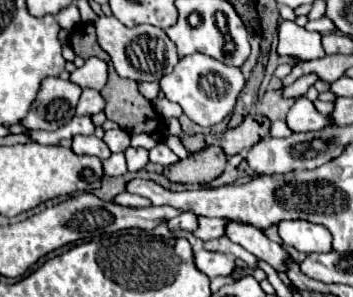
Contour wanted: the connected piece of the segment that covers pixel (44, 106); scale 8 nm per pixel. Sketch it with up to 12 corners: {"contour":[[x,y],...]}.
{"contour":[[45,78],[23,120],[57,130],[75,116],[81,86]]}

